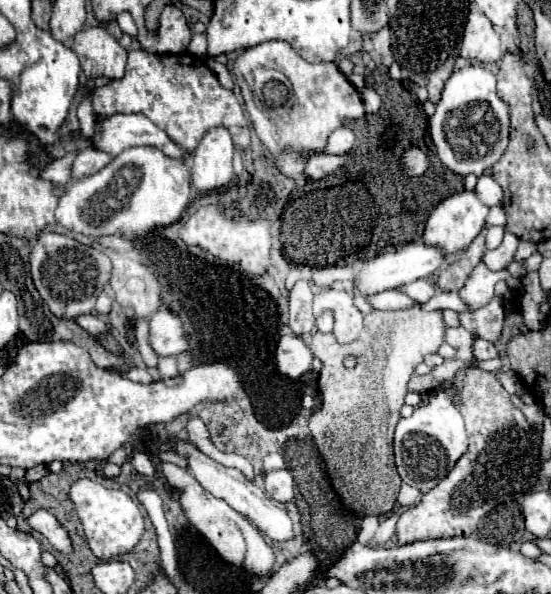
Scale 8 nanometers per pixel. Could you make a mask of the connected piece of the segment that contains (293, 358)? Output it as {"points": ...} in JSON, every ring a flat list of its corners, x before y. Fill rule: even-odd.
{"points":[[297,335,279,337,273,353,273,363,281,375,291,379,301,377,311,369,311,359,313,359,313,353,301,337]]}

